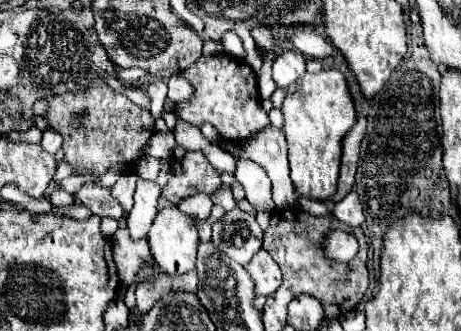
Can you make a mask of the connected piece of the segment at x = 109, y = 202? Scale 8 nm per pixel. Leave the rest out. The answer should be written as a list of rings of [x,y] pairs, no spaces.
[[[84,183],[76,193],[76,199],[80,199],[80,203],[88,207],[94,215],[114,219],[120,219],[124,215],[118,201],[110,195],[110,189],[104,189],[100,183]]]

